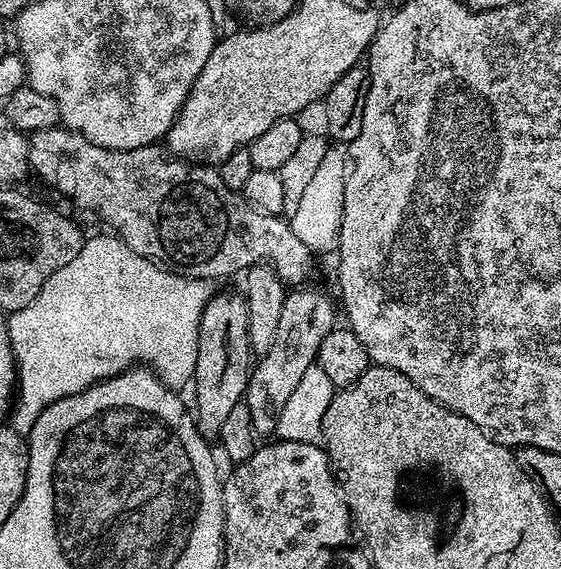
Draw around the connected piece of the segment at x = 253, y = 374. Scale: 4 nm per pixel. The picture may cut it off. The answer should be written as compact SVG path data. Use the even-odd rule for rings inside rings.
M296 288L285 297L282 304L282 316L278 320L278 332L274 332L274 344L270 344L270 352L259 359L260 362L251 367L248 375L248 387L244 393L244 403L250 408L250 416L254 420L257 435L275 435L276 425L282 416L282 408L298 388L306 368L316 362L316 353L320 350L322 340L334 328L332 322L336 318L336 310L332 302L320 290Z

